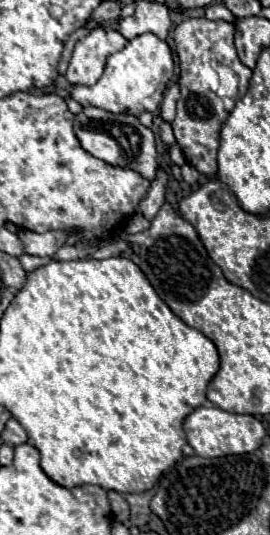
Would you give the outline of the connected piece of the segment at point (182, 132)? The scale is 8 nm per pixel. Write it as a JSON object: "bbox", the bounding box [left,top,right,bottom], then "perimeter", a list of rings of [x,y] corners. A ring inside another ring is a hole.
{"bbox":[171,18,251,176],"perimeter":[[[187,18],[175,28],[175,52],[179,58],[179,90],[181,96],[177,100],[177,116],[171,124],[177,144],[181,146],[185,160],[193,166],[199,174],[215,176],[217,166],[217,150],[219,150],[219,132],[223,122],[229,118],[229,108],[225,108],[223,100],[215,94],[215,70],[211,62],[219,62],[223,66],[233,68],[239,76],[239,90],[243,94],[249,88],[251,70],[243,66],[237,58],[235,50],[235,26],[225,20],[207,20],[207,18]]]}

